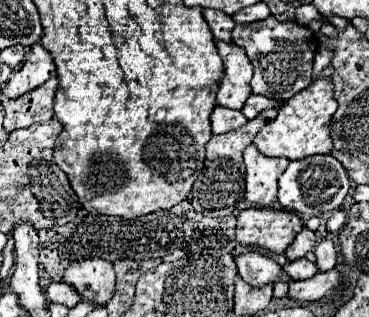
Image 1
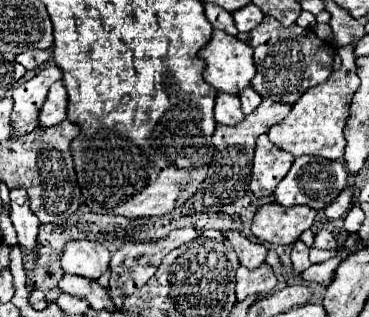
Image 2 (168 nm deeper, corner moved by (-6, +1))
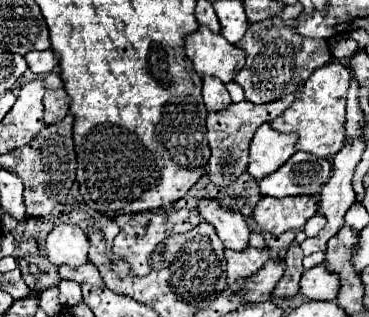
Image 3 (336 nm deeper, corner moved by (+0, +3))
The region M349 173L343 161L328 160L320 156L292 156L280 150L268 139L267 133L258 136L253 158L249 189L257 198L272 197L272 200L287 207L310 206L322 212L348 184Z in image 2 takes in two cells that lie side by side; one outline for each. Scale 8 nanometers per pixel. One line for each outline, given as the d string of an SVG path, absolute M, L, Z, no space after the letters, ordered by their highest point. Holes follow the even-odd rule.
M267 133L258 136L249 186L251 193L257 198L272 197L273 190L275 190L276 185L281 182L281 179L285 177L285 174L288 174L294 159L295 157L292 156L292 154L276 147L276 145L268 139Z
M298 156L295 157L288 174L285 174L273 190L272 200L287 207L305 205L322 212L333 201L333 198L336 198L336 195L349 185L348 177L349 173L342 160L328 160L320 156Z

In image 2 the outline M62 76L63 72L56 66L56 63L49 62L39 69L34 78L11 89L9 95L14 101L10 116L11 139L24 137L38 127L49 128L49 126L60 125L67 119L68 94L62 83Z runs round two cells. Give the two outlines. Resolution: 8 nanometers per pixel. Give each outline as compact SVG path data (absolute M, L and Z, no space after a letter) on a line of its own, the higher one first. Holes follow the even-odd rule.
M49 62L39 69L34 78L11 89L9 95L14 101L10 116L11 139L24 137L39 127L39 112L46 101L50 87L62 79L62 76L63 72L56 63Z
M62 79L57 80L47 94L46 101L39 112L39 127L60 125L67 119L68 94Z

